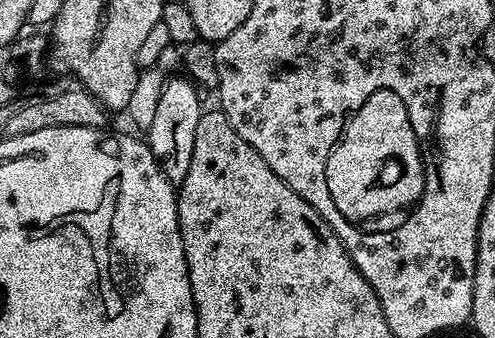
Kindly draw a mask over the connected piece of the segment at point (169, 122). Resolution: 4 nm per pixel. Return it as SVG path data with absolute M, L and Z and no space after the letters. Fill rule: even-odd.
M172 77L165 82L162 97L158 97L158 110L154 112L153 123L146 128L146 142L154 153L156 163L166 173L166 177L174 185L178 185L186 177L186 169L190 169L190 157L194 157L194 133L198 133L198 121L202 114L200 95L191 78Z

